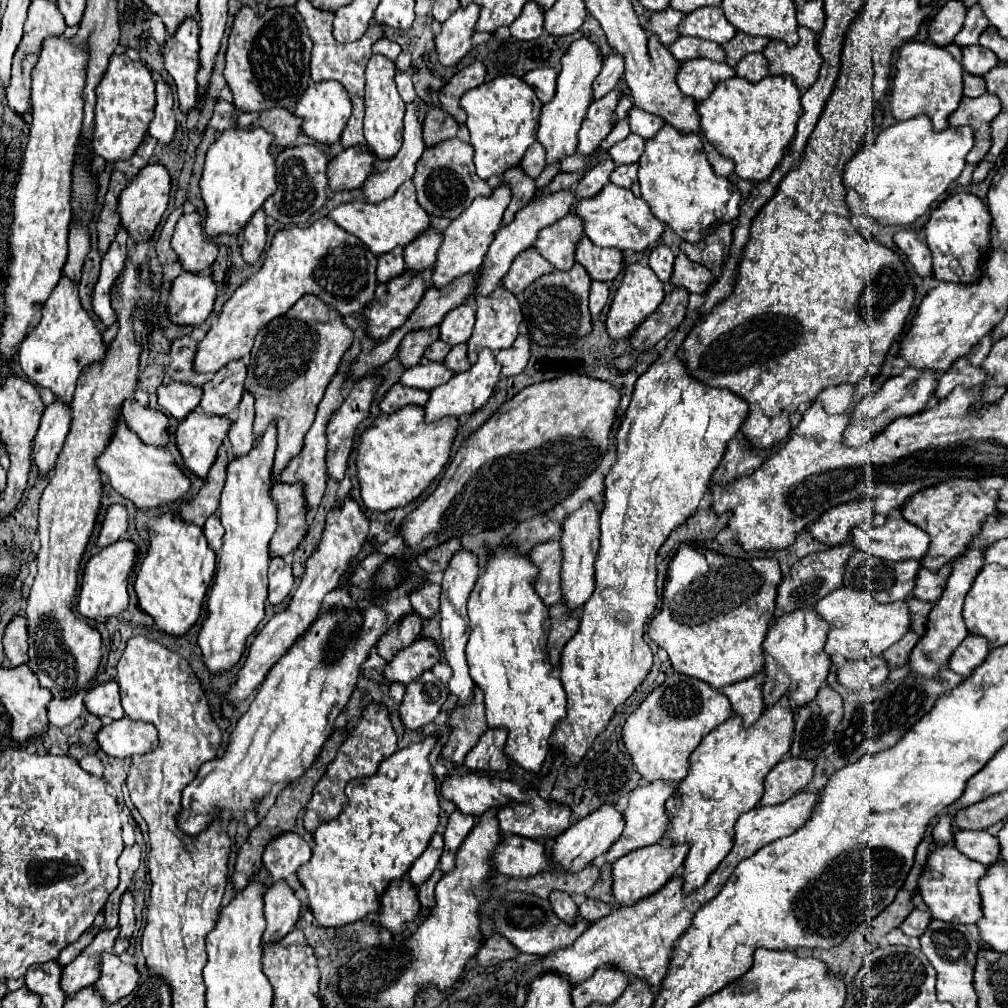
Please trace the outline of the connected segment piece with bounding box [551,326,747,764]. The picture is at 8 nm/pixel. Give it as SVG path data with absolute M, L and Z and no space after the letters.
M681 326L651 368L635 382L627 416L617 432L617 462L607 474L607 502L601 512L601 546L595 558L595 590L583 604L583 616L577 634L565 644L561 656L561 682L567 694L567 716L557 724L551 746L565 752L569 764L577 764L591 748L595 736L605 730L615 710L635 692L653 666L653 654L643 632L645 622L657 606L657 550L665 538L683 524L699 506L709 488L709 476L721 462L729 440L739 432L747 404L725 388L699 384L685 372L685 364L677 358L677 348L685 340L687 330Z

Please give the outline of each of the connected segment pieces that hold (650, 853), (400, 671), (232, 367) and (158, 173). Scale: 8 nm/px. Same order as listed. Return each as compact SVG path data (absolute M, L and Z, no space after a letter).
M653 844L629 852L629 856L623 856L621 860L611 864L613 898L619 902L619 906L633 906L639 900L655 894L677 874L677 870L683 866L685 856L687 856L687 846L669 846L669 844Z
M417 638L409 648L397 652L393 660L385 666L383 676L389 682L407 684L417 680L425 670L431 670L439 662L439 648L429 638Z
M233 360L223 366L213 380L203 386L203 398L199 402L201 410L211 416L227 416L231 414L243 396L243 380L247 376L247 368L243 360Z
M153 162L149 166L145 166L133 180L131 184L121 192L119 196L119 206L117 206L117 214L121 220L121 226L129 232L129 236L135 242L145 242L153 236L167 204L169 204L169 190L171 190L171 178L165 166Z

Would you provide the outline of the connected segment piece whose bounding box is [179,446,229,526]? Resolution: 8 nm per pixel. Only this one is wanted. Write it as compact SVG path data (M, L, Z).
M221 446L219 452L217 452L217 460L213 462L207 478L203 480L199 494L191 500L185 500L179 506L179 516L185 522L193 522L193 524L203 526L205 520L219 508L219 496L221 496L221 490L223 490L223 484L225 484L227 464L229 464L227 452Z

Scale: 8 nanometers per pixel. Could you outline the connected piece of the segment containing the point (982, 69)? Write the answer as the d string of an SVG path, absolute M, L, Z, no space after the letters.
M981 46L963 48L963 68L973 76L983 76L997 64L999 64L997 56L993 56L993 52L989 50L983 50Z

